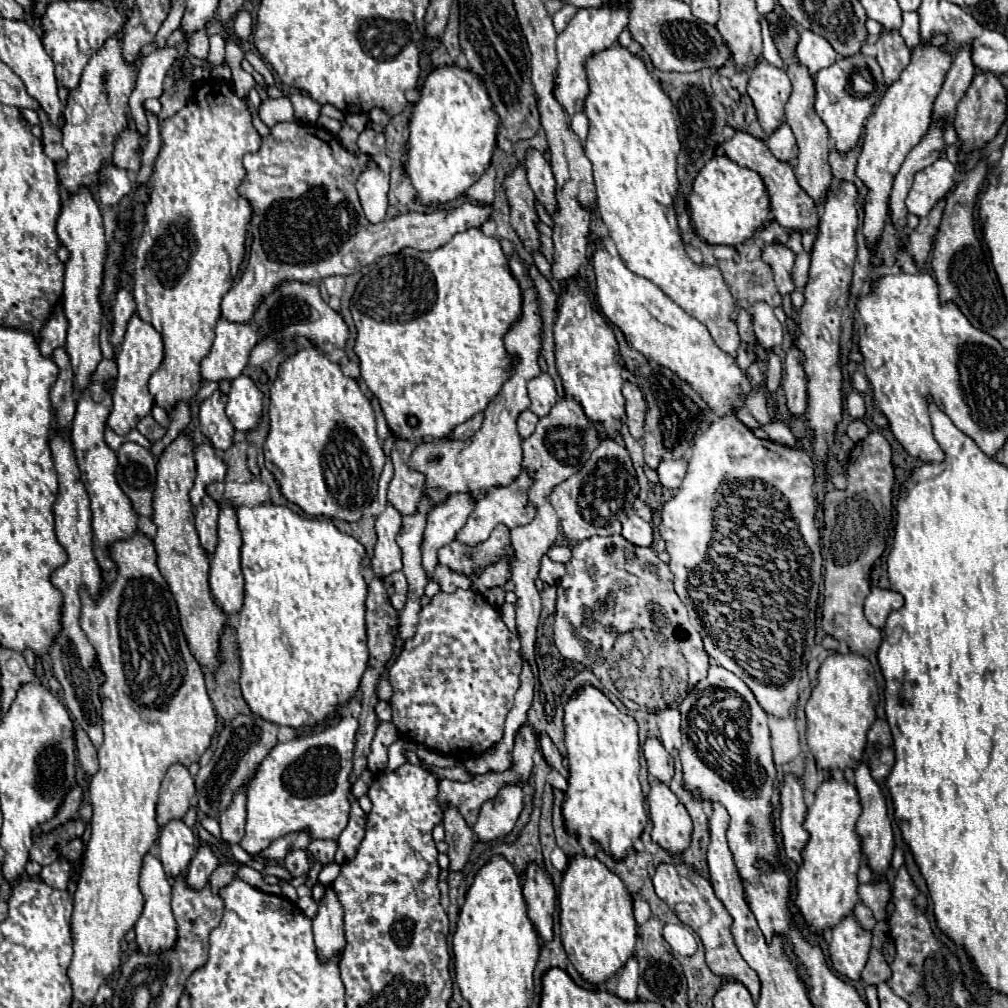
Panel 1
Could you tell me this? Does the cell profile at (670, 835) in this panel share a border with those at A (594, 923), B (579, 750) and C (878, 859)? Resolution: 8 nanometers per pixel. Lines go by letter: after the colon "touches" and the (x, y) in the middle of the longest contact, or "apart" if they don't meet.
A: apart
B: touches (647, 810)
C: apart

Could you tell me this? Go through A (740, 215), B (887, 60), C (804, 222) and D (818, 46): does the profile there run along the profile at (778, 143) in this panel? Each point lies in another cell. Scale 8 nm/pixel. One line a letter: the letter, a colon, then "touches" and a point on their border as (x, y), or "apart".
A: apart
B: apart
C: touches (773, 153)
D: apart

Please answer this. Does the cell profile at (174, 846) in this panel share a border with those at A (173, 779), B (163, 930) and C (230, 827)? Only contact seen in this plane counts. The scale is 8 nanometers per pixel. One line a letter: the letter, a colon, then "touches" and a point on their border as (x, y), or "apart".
A: touches (171, 819)
B: touches (162, 866)
C: apart

